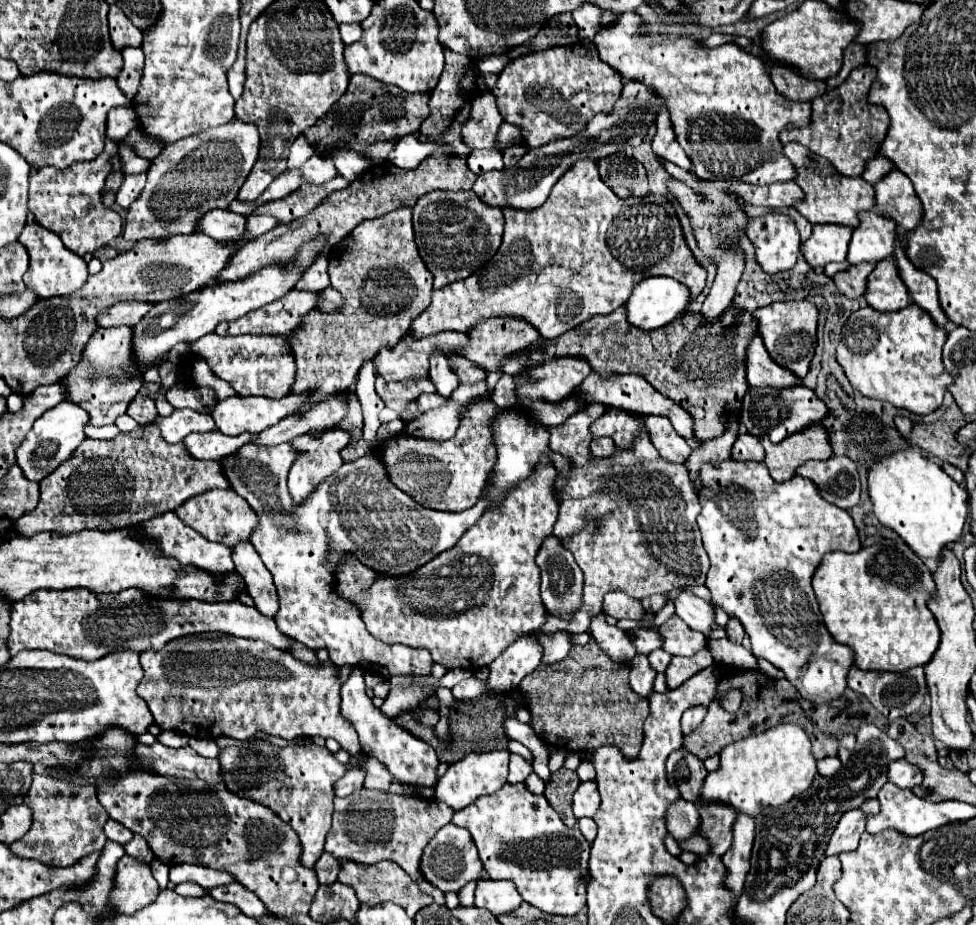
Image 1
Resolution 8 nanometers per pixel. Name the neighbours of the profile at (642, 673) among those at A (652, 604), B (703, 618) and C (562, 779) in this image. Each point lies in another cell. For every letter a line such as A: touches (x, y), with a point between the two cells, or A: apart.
A: apart
B: apart
C: apart

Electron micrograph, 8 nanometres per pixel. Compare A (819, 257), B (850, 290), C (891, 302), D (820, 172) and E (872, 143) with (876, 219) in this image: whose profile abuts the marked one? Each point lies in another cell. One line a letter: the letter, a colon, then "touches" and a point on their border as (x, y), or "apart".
A: touches (848, 243)
B: touches (863, 262)
C: touches (883, 259)
D: touches (858, 216)
E: apart

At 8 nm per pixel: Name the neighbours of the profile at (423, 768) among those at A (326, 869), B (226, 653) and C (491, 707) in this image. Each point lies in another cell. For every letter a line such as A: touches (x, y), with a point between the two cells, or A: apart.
A: apart
B: touches (347, 719)
C: touches (418, 737)

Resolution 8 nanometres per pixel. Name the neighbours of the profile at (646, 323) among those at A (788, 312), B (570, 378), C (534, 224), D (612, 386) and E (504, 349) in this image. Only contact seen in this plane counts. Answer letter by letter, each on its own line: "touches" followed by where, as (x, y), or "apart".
A: apart
B: apart
C: touches (667, 276)
D: apart
E: apart

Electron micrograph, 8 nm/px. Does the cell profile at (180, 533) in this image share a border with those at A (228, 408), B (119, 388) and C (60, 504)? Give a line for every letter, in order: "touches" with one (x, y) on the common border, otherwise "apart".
A: apart
B: apart
C: touches (153, 516)

